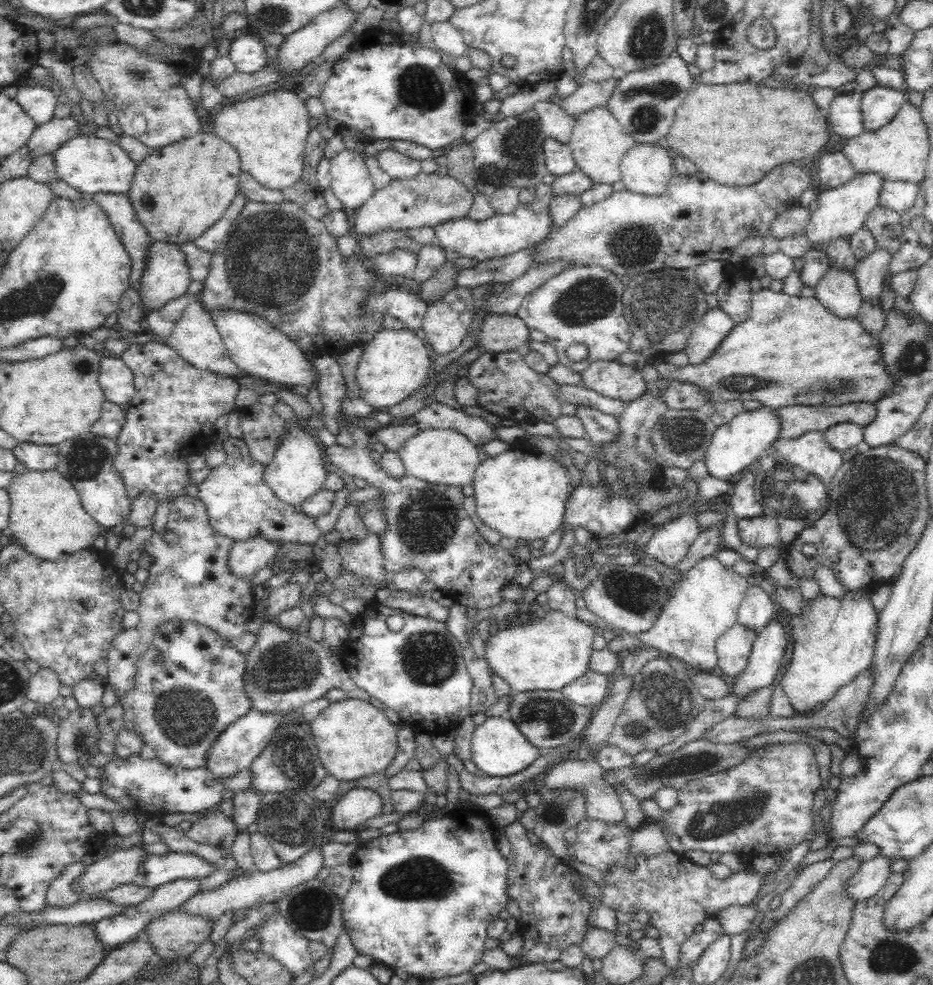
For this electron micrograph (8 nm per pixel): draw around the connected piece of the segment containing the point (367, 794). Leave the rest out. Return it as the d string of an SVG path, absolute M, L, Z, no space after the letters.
M353 788L334 801L331 808L333 826L341 830L358 830L359 825L382 814L380 794L368 788Z

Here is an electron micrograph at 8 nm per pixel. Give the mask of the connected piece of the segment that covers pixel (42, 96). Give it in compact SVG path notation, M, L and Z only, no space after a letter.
M36 86L19 87L15 99L24 109L24 112L37 124L54 119L56 98L52 89Z

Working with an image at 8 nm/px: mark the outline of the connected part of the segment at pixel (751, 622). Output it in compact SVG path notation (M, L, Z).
M756 585L748 586L737 614L737 624L754 631L763 629L775 616L774 602L768 593Z

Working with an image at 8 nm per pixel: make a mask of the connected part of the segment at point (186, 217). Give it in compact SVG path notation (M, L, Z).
M200 132L178 143L151 150L137 168L127 198L151 240L172 244L193 241L226 214L232 200L239 194L238 180L243 172L238 151L216 134L208 132Z

